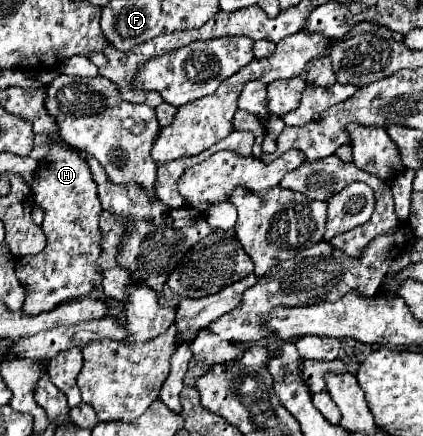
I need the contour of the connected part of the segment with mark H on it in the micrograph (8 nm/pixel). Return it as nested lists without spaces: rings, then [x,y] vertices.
[[[52,145],[48,157],[42,159],[38,173],[40,179],[34,183],[32,191],[34,195],[40,195],[40,205],[44,211],[42,231],[46,233],[48,241],[42,253],[16,259],[16,277],[30,289],[22,307],[22,311],[28,315],[38,315],[54,309],[60,303],[82,299],[92,289],[102,285],[102,277],[96,271],[96,259],[102,251],[102,233],[98,227],[102,207],[98,203],[90,167],[82,157],[78,157],[76,149]]]

